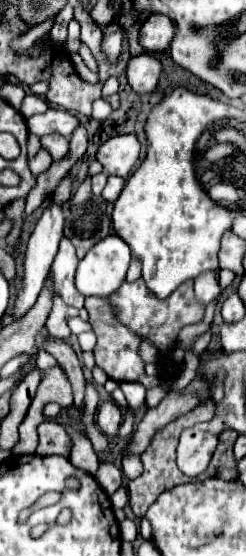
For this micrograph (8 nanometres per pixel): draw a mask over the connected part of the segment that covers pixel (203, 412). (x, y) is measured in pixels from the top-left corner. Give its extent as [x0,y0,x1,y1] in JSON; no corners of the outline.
[128,400,216,518]

